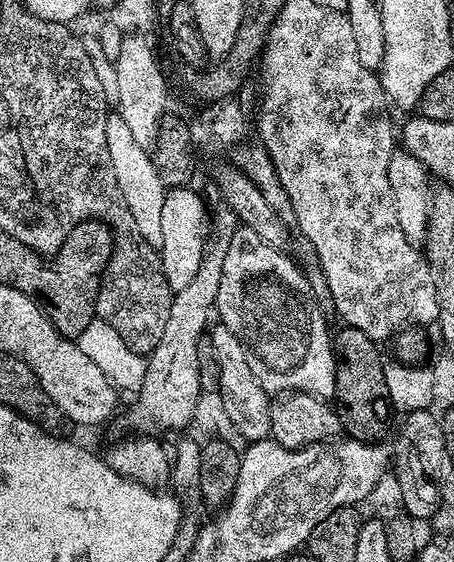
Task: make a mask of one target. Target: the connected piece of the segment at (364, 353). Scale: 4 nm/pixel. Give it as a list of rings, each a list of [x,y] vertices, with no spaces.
[[[341,326],[340,332],[332,335],[332,356],[336,359],[336,393],[334,410],[343,434],[349,439],[363,443],[383,440],[388,431],[388,390],[384,376],[385,360],[380,359],[377,340],[366,337],[362,329]]]

